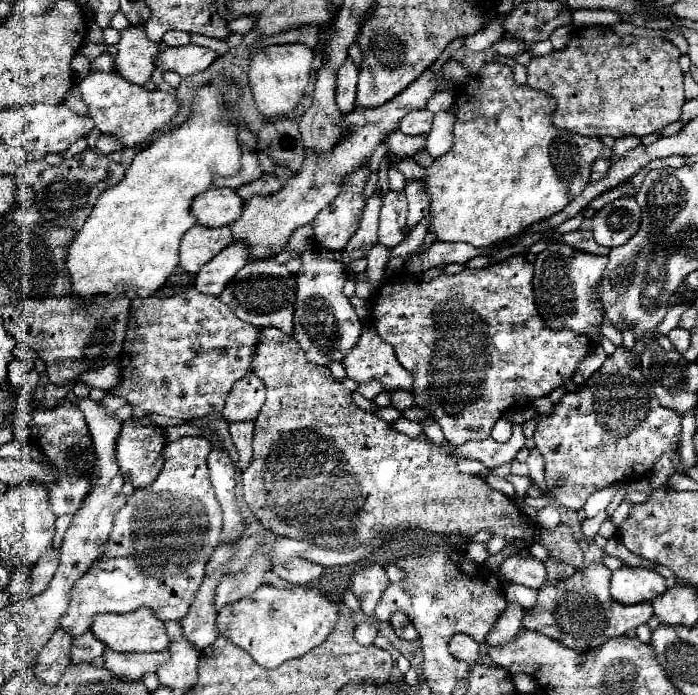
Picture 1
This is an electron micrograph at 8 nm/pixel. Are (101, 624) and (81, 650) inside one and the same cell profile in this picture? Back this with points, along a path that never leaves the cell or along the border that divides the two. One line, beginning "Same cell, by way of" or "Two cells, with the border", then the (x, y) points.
Two cells, with the border (89, 630), (92, 632), (92, 635), (94, 635), (94, 637), (96, 637), (98, 641), (102, 641), (102, 643), (104, 643), (104, 645), (107, 648)

